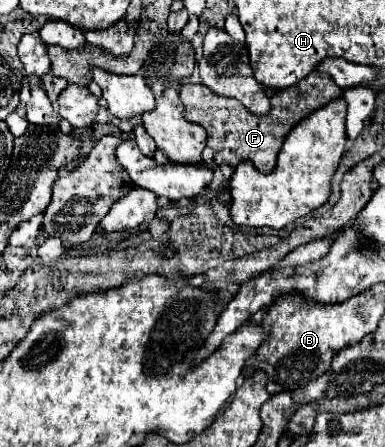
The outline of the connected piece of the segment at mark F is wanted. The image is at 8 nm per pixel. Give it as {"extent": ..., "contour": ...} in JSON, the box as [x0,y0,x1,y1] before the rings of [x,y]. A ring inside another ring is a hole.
{"extent":[180,73,342,173],"contour":[[[310,73],[300,83],[280,89],[272,95],[272,109],[268,115],[254,115],[250,113],[240,101],[220,97],[212,93],[204,83],[186,83],[180,87],[180,99],[184,103],[184,117],[192,123],[200,123],[208,131],[208,147],[214,151],[214,163],[222,165],[228,163],[236,167],[240,161],[250,159],[262,173],[270,173],[276,167],[278,151],[290,129],[304,119],[308,113],[324,107],[326,103],[338,99],[342,89],[328,77]]]}

